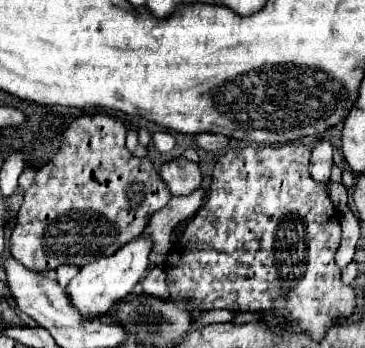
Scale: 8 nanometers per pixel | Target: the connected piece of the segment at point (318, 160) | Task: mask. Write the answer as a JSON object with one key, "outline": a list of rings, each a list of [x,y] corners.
{"outline":[[[323,140],[317,144],[317,148],[311,152],[311,176],[315,182],[329,182],[333,166],[333,148],[329,140]]]}

